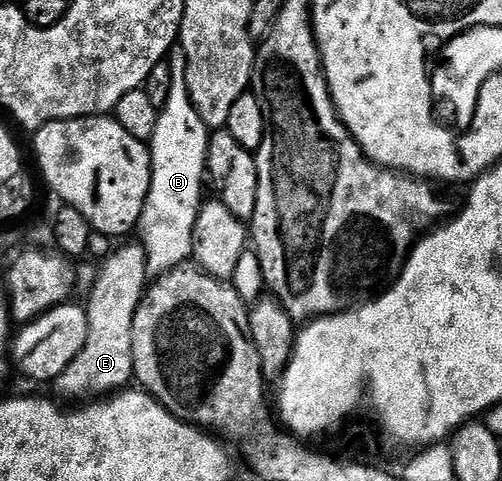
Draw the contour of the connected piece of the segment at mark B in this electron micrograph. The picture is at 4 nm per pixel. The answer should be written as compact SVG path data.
M173 47L168 59L172 65L173 87L170 89L169 100L160 111L154 137L150 140L150 193L146 197L146 205L138 224L138 239L148 254L148 270L152 273L172 271L193 258L194 225L205 198L204 183L206 187L208 169L210 128L199 115L187 91L188 62L184 47Z

